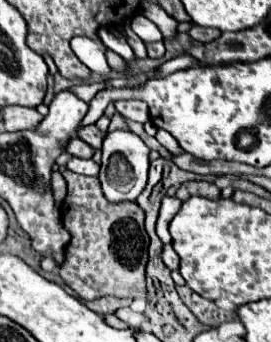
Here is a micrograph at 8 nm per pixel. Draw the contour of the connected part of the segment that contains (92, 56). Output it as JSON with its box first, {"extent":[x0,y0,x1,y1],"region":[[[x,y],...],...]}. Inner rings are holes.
{"extent":[71,36,111,76],"region":[[[75,36],[71,40],[71,48],[77,54],[77,58],[93,72],[99,72],[101,76],[107,76],[111,72],[105,52],[107,48],[103,46],[101,40],[97,38],[87,38],[87,36]]]}

